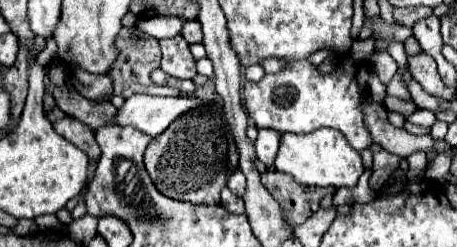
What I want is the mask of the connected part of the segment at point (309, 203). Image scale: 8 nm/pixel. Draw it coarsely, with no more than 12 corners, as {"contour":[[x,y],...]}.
{"contour":[[278,170],[262,184],[294,224],[310,218],[326,188],[304,188]]}

